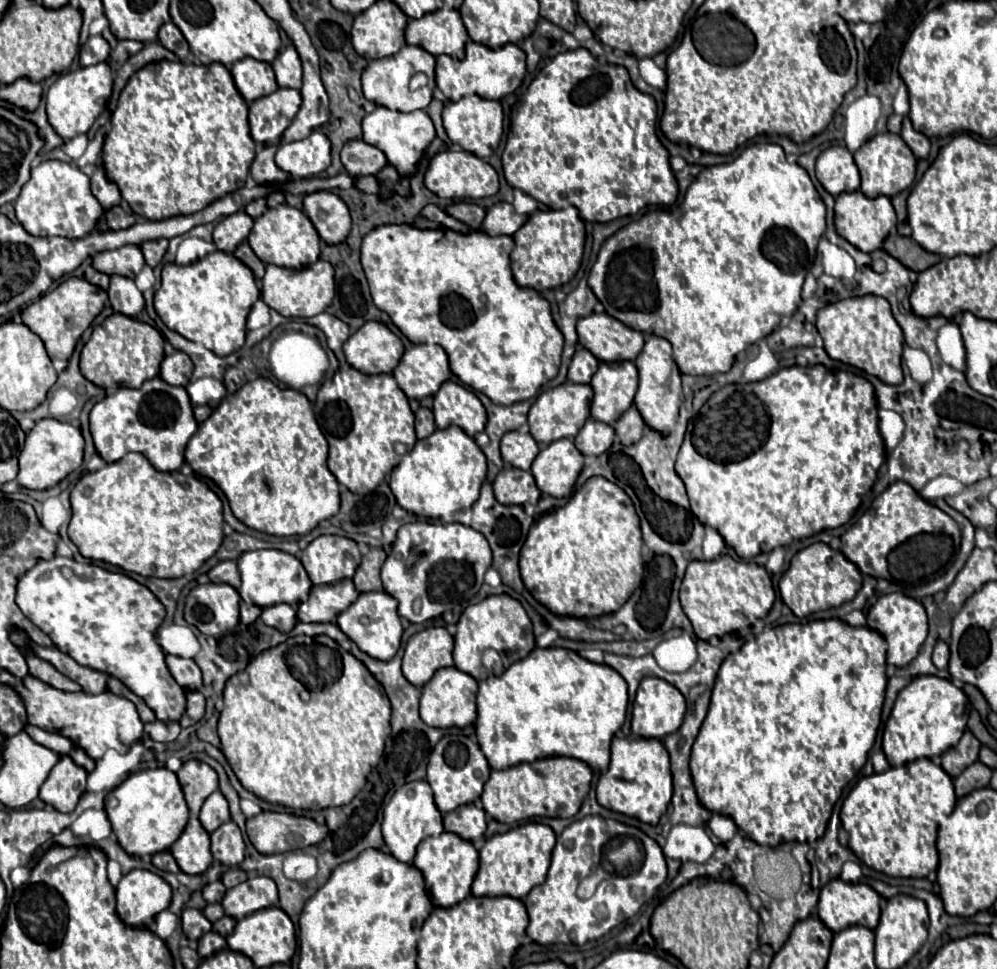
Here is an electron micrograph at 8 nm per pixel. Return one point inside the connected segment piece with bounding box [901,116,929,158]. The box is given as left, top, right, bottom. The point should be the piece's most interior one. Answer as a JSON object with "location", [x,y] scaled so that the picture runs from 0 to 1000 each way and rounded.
{"location":[922,148]}

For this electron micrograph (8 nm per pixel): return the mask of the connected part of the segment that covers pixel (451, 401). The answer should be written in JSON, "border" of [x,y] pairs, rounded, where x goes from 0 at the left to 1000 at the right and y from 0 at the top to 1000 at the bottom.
{"border":[[[452,392],[442,396],[440,405],[436,407],[434,425],[438,442],[448,442],[456,438],[464,442],[470,450],[482,446],[488,436],[482,413],[472,402]]]}

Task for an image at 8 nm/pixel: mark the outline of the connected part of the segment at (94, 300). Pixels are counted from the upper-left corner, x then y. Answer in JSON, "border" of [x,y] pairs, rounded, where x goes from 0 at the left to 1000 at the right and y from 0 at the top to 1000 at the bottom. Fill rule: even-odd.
{"border":[[[71,285],[65,291],[61,291],[55,299],[43,303],[37,312],[29,314],[21,324],[23,324],[23,332],[45,353],[47,365],[53,372],[55,369],[67,372],[73,365],[79,347],[87,341],[87,336],[103,320],[105,310],[107,310],[107,301],[103,297],[97,297],[95,293],[89,293],[89,289],[85,289],[85,287]],[[65,328],[73,328],[75,338],[67,338]]]}

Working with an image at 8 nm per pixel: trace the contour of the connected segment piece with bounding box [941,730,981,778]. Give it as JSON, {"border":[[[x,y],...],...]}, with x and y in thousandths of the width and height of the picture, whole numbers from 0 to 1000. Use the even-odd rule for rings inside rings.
{"border":[[[968,753],[962,768],[952,772],[946,780],[944,780],[944,793],[954,801],[954,803],[960,803],[970,791],[974,791],[980,780],[982,780],[982,772],[984,772],[984,766],[976,760],[976,755]]]}

